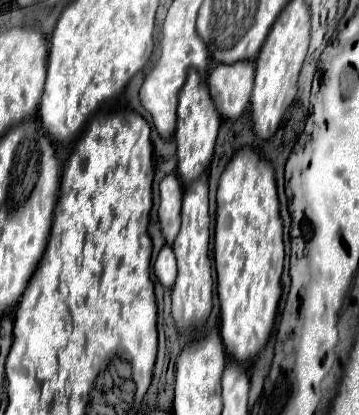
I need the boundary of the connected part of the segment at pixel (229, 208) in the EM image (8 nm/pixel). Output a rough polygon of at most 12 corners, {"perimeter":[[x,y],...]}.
{"perimeter":[[240,149],[220,177],[220,335],[244,365],[282,295],[274,167]]}

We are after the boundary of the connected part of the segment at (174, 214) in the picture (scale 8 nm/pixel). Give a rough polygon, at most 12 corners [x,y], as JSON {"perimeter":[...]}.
{"perimeter":[[174,173],[160,183],[160,227],[166,243],[180,231],[182,185]]}

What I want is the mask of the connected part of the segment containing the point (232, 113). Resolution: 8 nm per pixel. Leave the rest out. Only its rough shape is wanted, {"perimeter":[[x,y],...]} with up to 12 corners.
{"perimeter":[[254,61],[220,63],[208,77],[224,119],[248,107]]}

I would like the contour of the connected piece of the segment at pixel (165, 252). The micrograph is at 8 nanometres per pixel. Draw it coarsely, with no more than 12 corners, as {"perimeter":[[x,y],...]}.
{"perimeter":[[164,245],[154,273],[164,287],[176,279],[176,257],[170,245]]}

